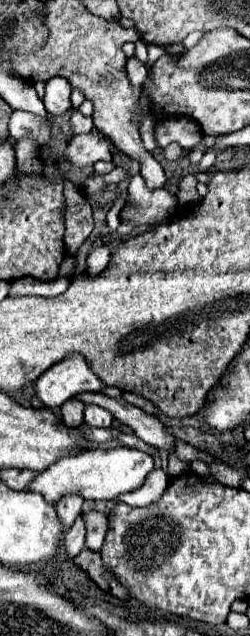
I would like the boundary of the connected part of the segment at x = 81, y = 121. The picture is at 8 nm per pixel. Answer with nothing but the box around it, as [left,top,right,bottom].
[70,109,94,135]

